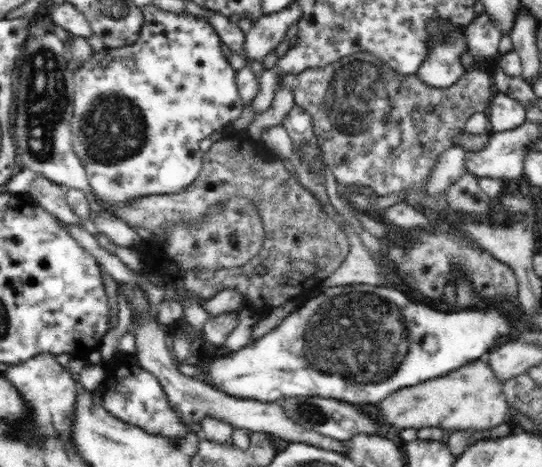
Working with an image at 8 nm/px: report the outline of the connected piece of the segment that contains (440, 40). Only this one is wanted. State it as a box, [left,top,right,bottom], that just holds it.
[417,17,468,88]

